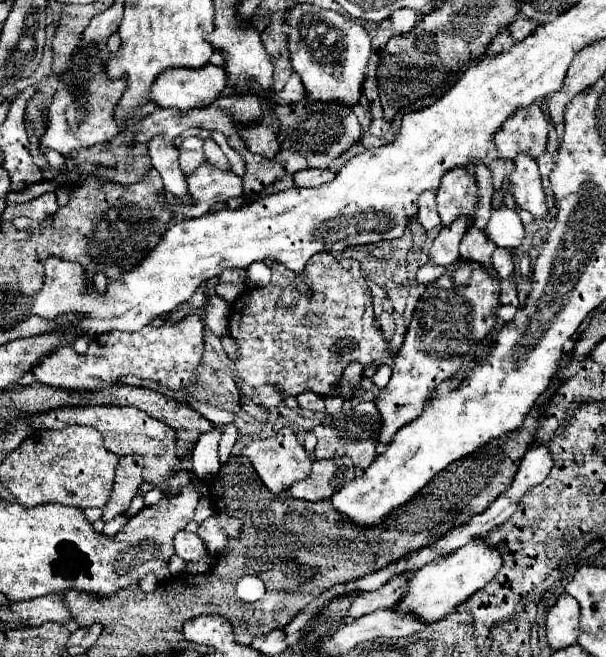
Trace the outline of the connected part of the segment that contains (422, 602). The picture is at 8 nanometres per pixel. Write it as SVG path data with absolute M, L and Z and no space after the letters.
M477 538L475 542L451 552L449 556L433 560L425 564L421 570L417 570L409 580L409 592L399 602L397 608L403 612L409 610L415 612L419 618L423 618L423 622L437 622L443 616L451 614L459 604L463 604L475 592L485 588L485 584L489 584L495 578L501 566L503 558L497 546L489 546L487 540Z

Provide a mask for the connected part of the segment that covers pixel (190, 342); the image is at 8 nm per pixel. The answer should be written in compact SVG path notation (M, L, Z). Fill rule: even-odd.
M195 314L187 316L183 324L157 324L145 326L139 332L107 332L99 334L89 344L85 356L79 356L71 346L61 346L53 350L43 362L39 362L33 372L39 382L63 390L103 390L111 384L119 384L127 374L141 380L153 380L169 390L191 390L195 388L195 372L199 368L199 352L205 352L203 340L203 320Z

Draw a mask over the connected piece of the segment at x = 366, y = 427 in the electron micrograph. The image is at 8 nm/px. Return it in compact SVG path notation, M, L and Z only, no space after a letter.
M363 400L357 406L339 412L333 416L333 426L315 426L313 434L317 436L317 458L335 458L335 456L349 456L355 466L367 468L373 458L377 456L377 444L379 444L379 432L381 432L381 416L377 410L377 404L373 400Z

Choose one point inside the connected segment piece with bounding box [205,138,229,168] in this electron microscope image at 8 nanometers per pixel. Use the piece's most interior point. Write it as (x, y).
(212, 151)

